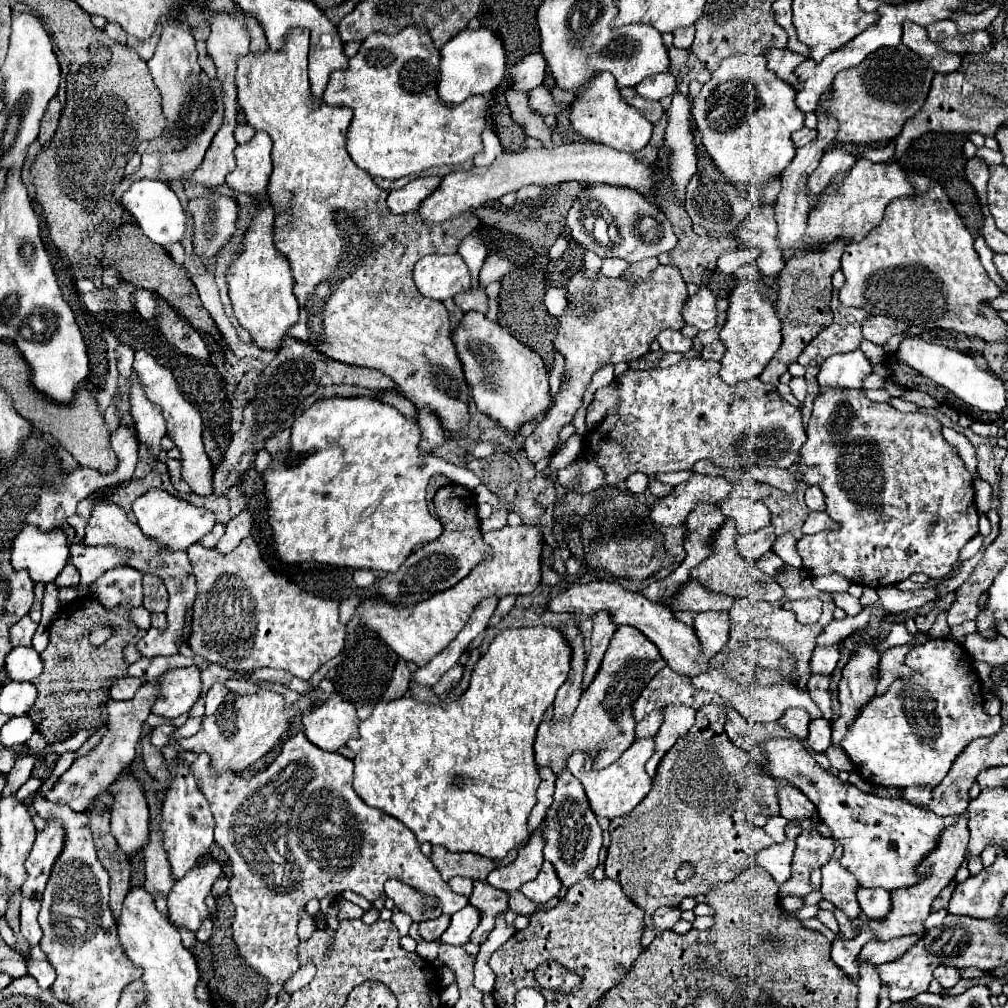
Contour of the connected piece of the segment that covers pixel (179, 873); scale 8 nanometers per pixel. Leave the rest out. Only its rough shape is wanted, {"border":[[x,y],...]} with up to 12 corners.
{"border":[[184,763],[162,801],[162,845],[184,877],[214,843],[214,817]]}

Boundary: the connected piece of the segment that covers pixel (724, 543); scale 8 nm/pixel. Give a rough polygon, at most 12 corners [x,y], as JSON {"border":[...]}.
{"border":[[726,519],[690,571],[712,593],[780,601],[784,589],[736,551]]}

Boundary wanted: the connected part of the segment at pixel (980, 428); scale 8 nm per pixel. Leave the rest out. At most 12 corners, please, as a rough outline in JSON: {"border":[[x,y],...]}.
{"border":[[973,422],[971,429],[984,437],[996,437],[995,424]]}

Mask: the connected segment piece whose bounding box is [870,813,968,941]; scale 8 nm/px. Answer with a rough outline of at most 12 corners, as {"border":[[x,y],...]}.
{"border":[[968,815],[944,829],[916,887],[892,891],[876,939],[924,933],[932,901],[952,881],[968,845]]}

